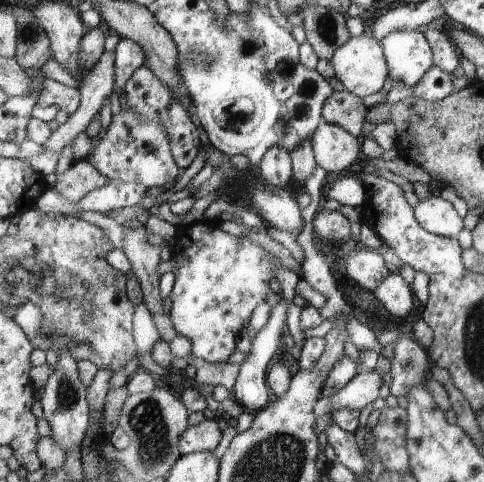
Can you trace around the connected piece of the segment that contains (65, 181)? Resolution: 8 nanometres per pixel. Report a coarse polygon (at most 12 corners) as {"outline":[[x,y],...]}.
{"outline":[[87,159],[73,161],[52,187],[78,202],[109,181]]}

